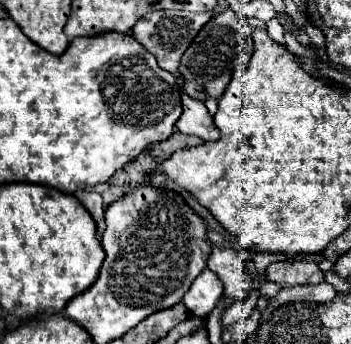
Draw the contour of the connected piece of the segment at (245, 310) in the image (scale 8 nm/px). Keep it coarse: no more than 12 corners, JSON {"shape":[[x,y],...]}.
{"shape":[[252,290],[246,300],[233,304],[221,322],[241,322],[248,318],[260,292]]}

